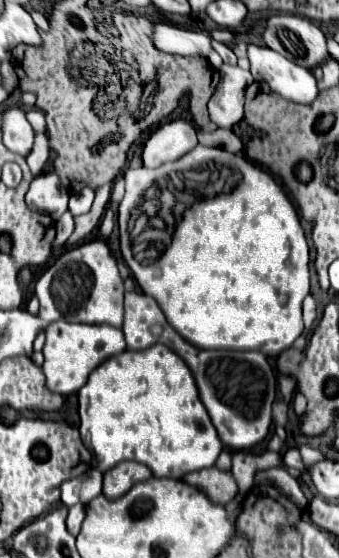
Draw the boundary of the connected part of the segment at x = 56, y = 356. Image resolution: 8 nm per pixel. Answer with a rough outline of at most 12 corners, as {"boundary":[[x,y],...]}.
{"boundary":[[54,321],[44,365],[52,393],[78,393],[88,375],[126,351],[110,325]]}

